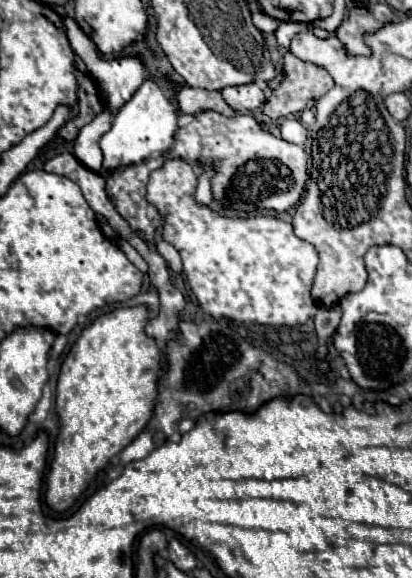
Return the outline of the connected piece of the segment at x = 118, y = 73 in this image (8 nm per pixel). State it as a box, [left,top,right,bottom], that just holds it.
[64,17,148,111]

